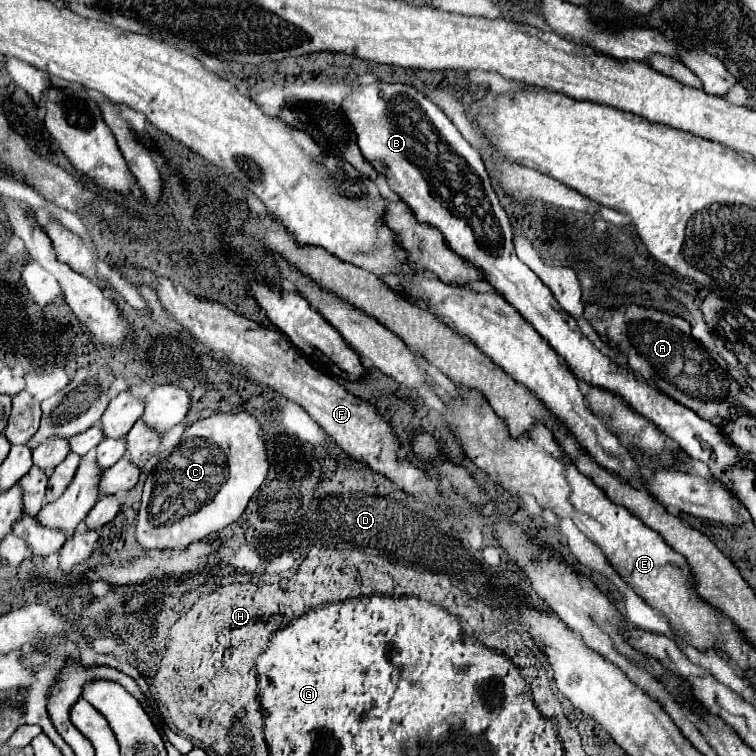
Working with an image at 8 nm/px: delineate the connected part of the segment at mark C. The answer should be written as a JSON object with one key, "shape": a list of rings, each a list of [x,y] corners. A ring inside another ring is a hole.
{"shape":[[[246,411],[216,413],[194,421],[186,427],[172,453],[156,463],[144,483],[136,515],[138,545],[146,551],[184,549],[228,527],[244,513],[248,501],[264,483],[268,469],[264,431]]]}

